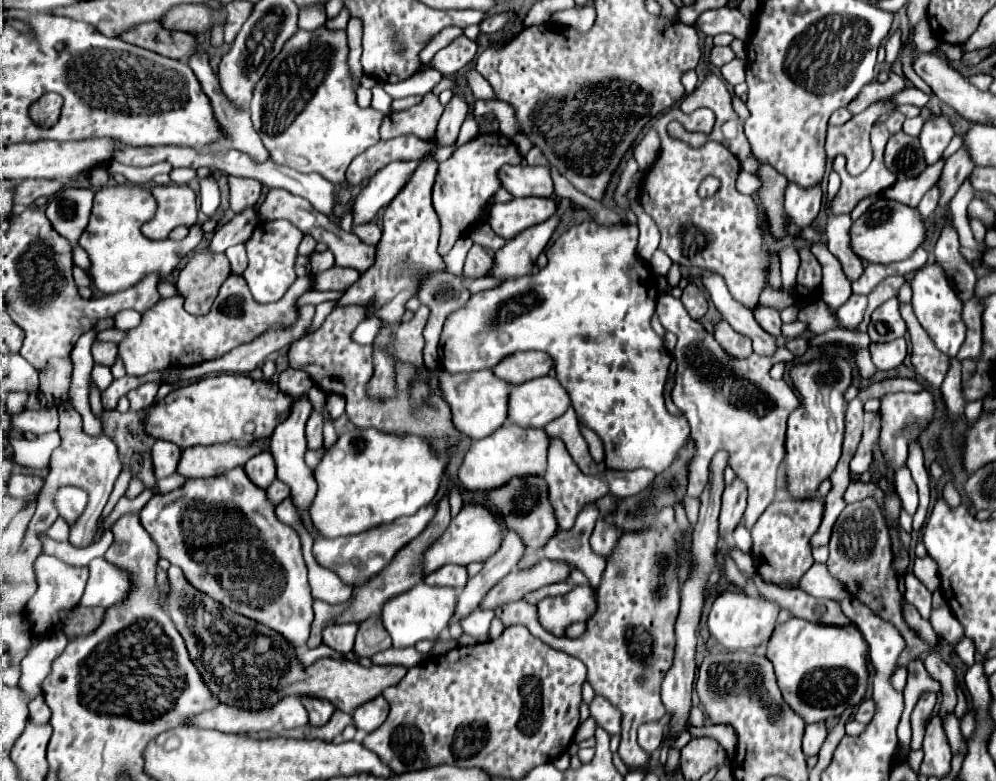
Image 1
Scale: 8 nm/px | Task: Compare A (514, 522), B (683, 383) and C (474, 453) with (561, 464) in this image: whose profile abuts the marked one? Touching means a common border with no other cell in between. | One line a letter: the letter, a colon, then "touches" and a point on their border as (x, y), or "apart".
A: touches (550, 502)
B: apart
C: touches (546, 455)

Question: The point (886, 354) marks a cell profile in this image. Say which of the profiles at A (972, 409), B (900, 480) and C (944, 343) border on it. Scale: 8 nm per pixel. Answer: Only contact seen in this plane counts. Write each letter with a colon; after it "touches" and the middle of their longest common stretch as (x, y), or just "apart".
A: apart
B: apart
C: apart

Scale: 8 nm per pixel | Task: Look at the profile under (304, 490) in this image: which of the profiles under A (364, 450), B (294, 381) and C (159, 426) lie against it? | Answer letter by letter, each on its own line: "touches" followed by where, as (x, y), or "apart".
A: touches (315, 492)
B: touches (300, 394)
C: touches (285, 418)

